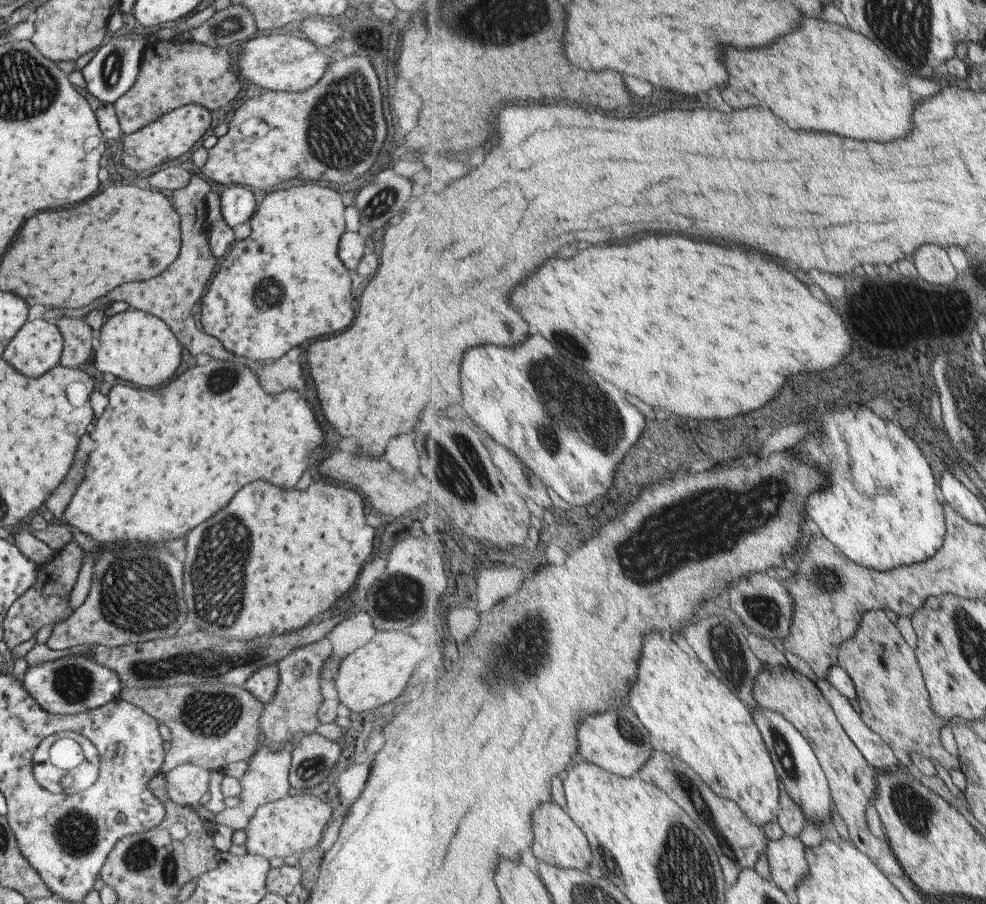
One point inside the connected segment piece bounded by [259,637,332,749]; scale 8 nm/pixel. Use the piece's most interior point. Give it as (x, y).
(292, 712)

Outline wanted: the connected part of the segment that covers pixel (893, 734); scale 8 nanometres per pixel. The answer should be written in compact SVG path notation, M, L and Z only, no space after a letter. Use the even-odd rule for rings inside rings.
M875 609L863 616L854 638L842 644L838 664L849 673L855 683L858 692L857 701L861 706L863 720L887 741L903 766L913 765L911 752L917 752L927 759L939 760L945 765L953 762L950 752L942 743L942 730L943 727L949 726L949 720L946 720L939 713L934 713L932 698L929 689L925 686L925 678L923 678L921 668L919 668L915 650L909 646L897 624L893 624L889 620L889 616L885 616L883 609Z

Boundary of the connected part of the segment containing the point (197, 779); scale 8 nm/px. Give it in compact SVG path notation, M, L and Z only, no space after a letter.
M179 765L162 774L169 800L195 809L201 796L207 792L208 772L197 765Z

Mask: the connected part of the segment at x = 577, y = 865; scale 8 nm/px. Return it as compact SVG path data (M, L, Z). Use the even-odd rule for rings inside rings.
M547 802L547 804L539 806L539 812L535 812L533 824L535 824L535 844L531 851L539 862L551 863L572 870L587 870L589 868L589 862L594 858L590 840L569 812L565 812L559 804Z

